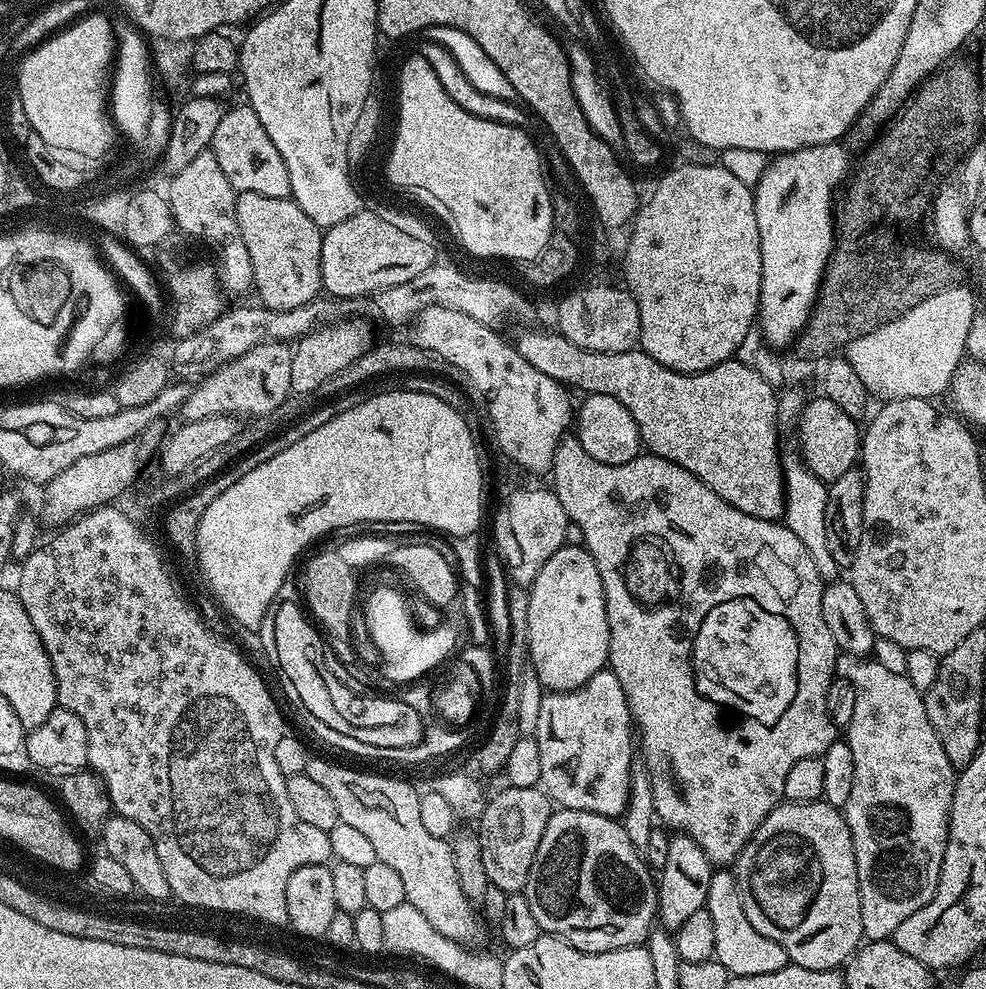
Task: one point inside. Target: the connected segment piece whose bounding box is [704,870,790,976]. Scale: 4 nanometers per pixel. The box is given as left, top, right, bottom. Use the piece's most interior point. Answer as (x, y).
(739, 948)

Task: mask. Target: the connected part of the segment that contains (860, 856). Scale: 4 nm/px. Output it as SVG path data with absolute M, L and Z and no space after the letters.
M837 655L836 671L852 683L852 717L846 739L854 754L854 786L842 809L854 842L858 866L858 886L862 902L862 930L869 941L887 940L926 902L934 898L942 874L942 862L948 845L948 819L952 795L956 789L957 769L953 768L942 742L930 726L921 692L909 682L903 671L887 668L876 658Z

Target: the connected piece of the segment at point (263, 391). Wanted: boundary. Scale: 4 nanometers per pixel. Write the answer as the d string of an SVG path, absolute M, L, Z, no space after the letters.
M267 340L246 350L244 354L221 365L215 372L203 377L189 391L179 415L185 421L201 420L207 416L268 416L276 412L290 396L290 362L292 348L279 340Z

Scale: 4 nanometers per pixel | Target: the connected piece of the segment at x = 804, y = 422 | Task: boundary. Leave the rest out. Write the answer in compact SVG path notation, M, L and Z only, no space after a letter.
M826 398L808 400L799 413L800 449L805 467L823 482L831 482L842 478L846 470L857 467L862 456L862 428L857 417L846 414L846 410L838 410L834 402Z

